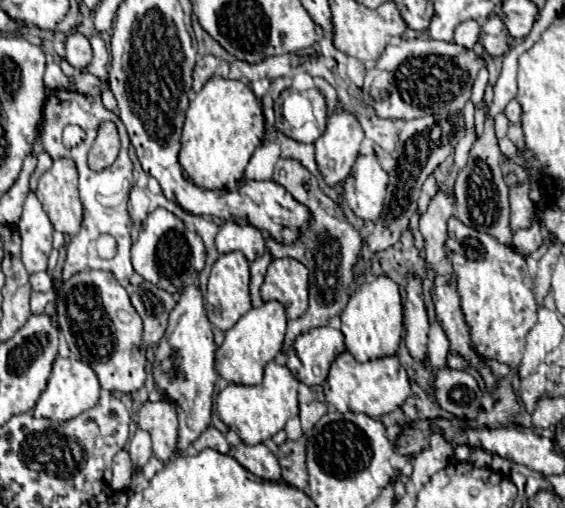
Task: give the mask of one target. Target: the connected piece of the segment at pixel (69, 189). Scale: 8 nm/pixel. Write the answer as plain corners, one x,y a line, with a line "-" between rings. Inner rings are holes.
72,159
54,161
38,179
36,197
56,231
74,237
82,225
82,203
78,197
78,173

